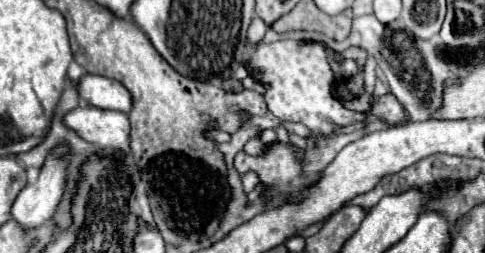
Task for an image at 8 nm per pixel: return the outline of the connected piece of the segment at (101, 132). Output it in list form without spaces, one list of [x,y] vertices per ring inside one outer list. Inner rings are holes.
[[[94,106],[74,108],[64,116],[64,126],[74,130],[86,142],[98,148],[112,148],[128,152],[128,132],[130,122],[124,112],[100,110]]]

